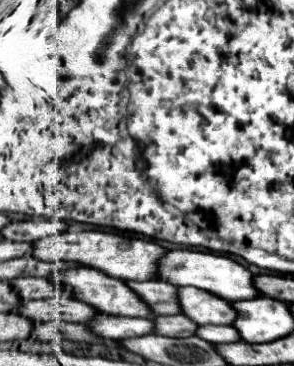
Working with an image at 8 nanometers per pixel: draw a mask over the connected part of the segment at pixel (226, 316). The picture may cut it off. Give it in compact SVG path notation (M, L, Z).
M183 286L178 288L178 298L183 314L199 326L235 322L235 310L231 310L231 302L219 298L217 294L207 294L207 290Z

